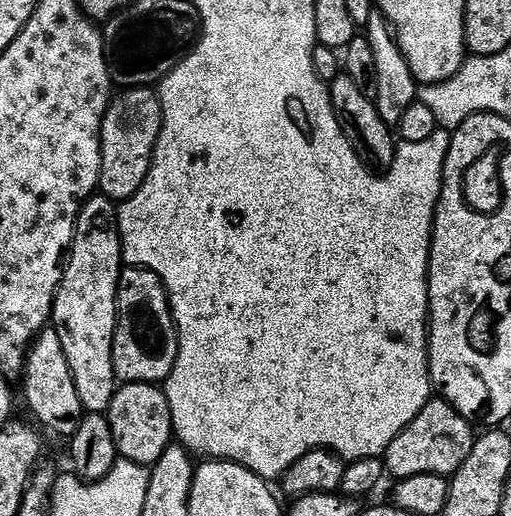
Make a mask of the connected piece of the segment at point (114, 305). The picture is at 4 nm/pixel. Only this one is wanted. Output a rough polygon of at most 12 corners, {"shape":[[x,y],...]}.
{"shape":[[95,194],[54,299],[83,409],[116,391],[118,204]]}

